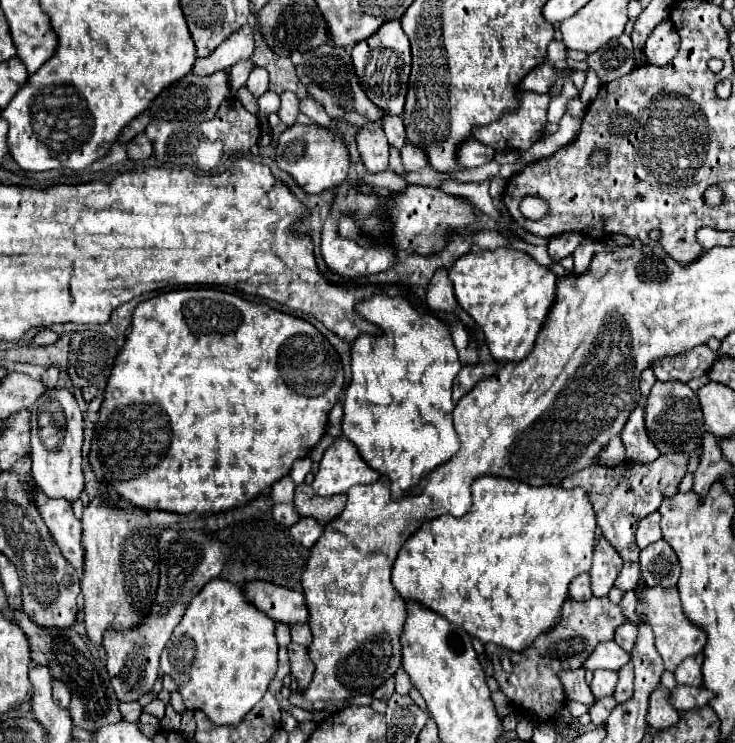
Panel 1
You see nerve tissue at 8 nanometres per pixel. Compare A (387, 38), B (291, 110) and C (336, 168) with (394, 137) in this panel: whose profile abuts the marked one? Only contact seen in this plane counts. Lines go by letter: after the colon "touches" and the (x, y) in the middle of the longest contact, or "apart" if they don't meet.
A: touches (393, 114)
B: apart
C: apart

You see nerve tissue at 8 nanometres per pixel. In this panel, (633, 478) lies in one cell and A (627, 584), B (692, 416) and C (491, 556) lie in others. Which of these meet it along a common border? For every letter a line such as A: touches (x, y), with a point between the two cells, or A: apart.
A: touches (631, 562)
B: touches (676, 452)
C: touches (590, 502)

